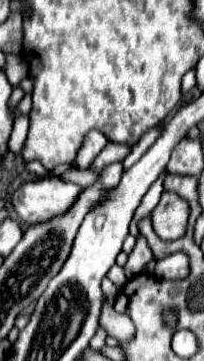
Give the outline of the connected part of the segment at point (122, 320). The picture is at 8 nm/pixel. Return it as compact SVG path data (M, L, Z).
M105 299L103 311L101 311L101 327L107 327L107 331L121 343L129 343L135 337L135 325L131 323L131 319L127 315L117 313L111 307L109 299Z

